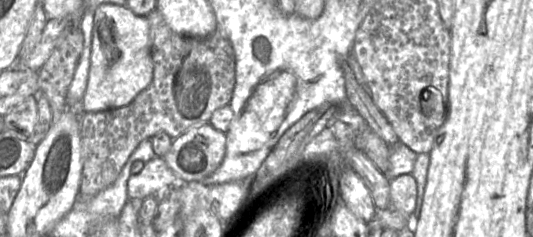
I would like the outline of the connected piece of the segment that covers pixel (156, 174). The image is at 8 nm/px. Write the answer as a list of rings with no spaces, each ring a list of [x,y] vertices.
[[[156,156],[145,163],[139,174],[131,175],[128,180],[128,196],[130,199],[145,199],[154,195],[163,198],[171,187],[181,187],[186,182],[173,172],[162,157]]]

